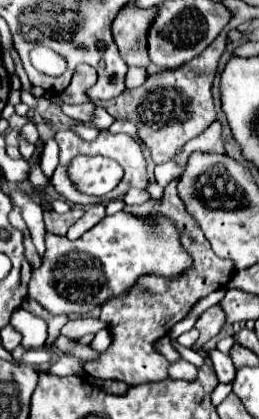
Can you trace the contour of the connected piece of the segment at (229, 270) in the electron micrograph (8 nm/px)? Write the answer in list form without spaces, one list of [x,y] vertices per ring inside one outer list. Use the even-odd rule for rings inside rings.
[[[179,178],[167,184],[161,198],[151,198],[139,206],[125,206],[123,212],[127,214],[133,212],[139,218],[151,216],[151,214],[163,214],[171,218],[179,228],[179,236],[181,236],[179,240],[183,244],[183,250],[191,256],[193,262],[187,270],[183,270],[175,278],[145,274],[123,296],[109,298],[101,304],[101,320],[107,324],[113,336],[113,342],[97,360],[85,364],[85,372],[97,380],[119,380],[125,384],[143,384],[151,380],[163,380],[163,376],[167,376],[169,362],[155,352],[153,348],[155,340],[165,336],[171,330],[171,324],[183,320],[201,298],[219,290],[221,286],[227,286],[227,282],[235,274],[233,260],[219,258],[207,244],[203,232],[199,232],[199,226],[191,220],[191,216],[187,216],[183,202],[177,196],[177,182]]]

